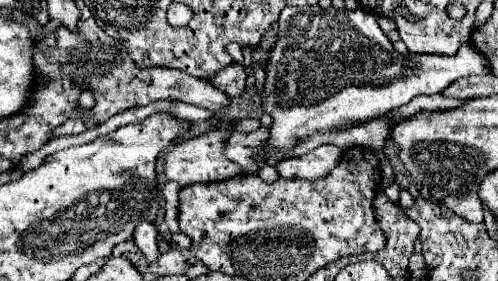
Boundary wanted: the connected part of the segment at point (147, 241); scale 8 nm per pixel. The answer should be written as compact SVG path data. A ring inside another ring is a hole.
M142 222L134 232L134 242L142 250L142 254L148 258L148 262L156 262L160 258L158 244L156 244L156 226L150 222Z

